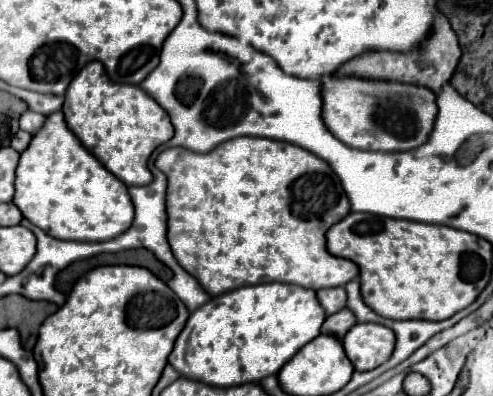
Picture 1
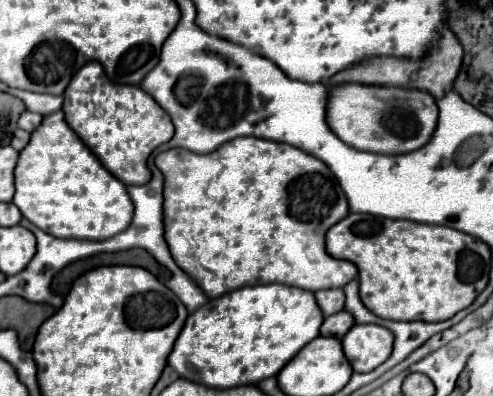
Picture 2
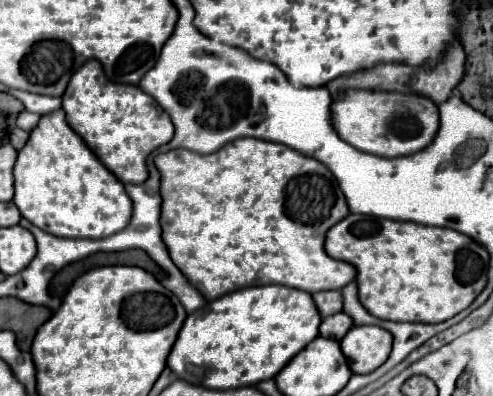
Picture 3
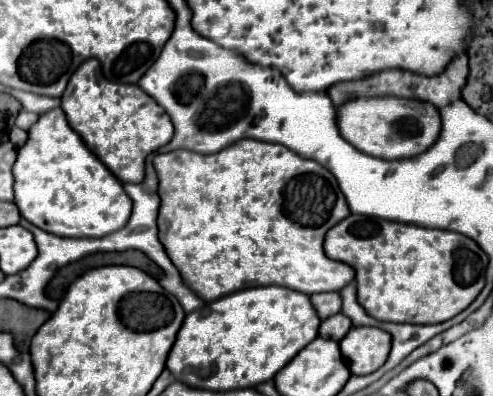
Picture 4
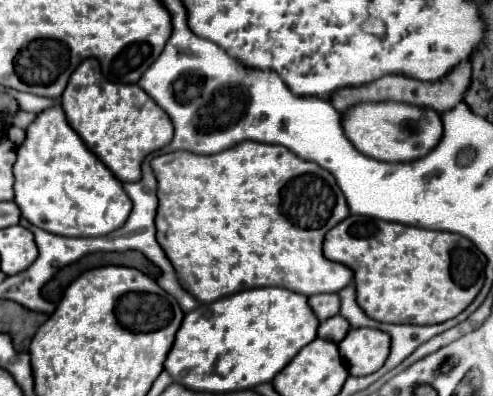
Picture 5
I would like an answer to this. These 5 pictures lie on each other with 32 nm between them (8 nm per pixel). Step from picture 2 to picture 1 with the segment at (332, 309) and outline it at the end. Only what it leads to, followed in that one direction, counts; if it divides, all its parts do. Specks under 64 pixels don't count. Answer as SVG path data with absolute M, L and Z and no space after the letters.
M324 288L324 290L318 290L316 296L318 296L318 302L324 308L326 316L330 316L330 314L334 314L346 306L344 288Z

